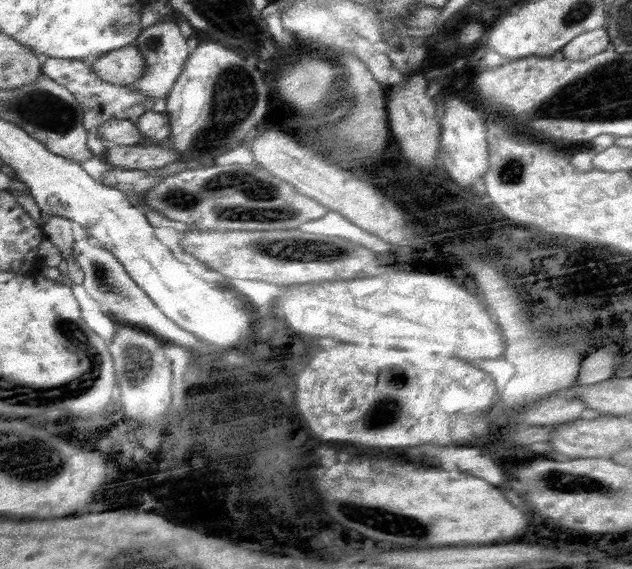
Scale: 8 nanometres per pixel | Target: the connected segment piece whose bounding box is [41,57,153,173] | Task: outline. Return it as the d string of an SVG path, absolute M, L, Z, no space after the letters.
M44 58L42 60L41 72L48 75L52 80L58 84L65 86L73 95L74 98L81 104L83 109L84 126L87 128L88 136L92 138L99 138L102 140L104 147L100 148L97 157L104 163L106 170L103 173L115 171L119 166L112 166L105 160L105 146L107 141L103 141L99 128L103 122L109 120L128 120L138 119L141 114L152 109L153 103L147 98L137 92L135 84L132 87L126 84L113 84L113 82L104 82L97 74L91 70L92 65L82 63L82 58Z

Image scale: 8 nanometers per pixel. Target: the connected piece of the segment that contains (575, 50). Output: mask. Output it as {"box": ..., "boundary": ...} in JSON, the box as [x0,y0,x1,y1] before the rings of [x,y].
{"box":[563,23,609,60],"boundary":[[[607,23],[593,31],[576,36],[566,46],[563,46],[563,56],[569,60],[584,60],[609,47]]]}

